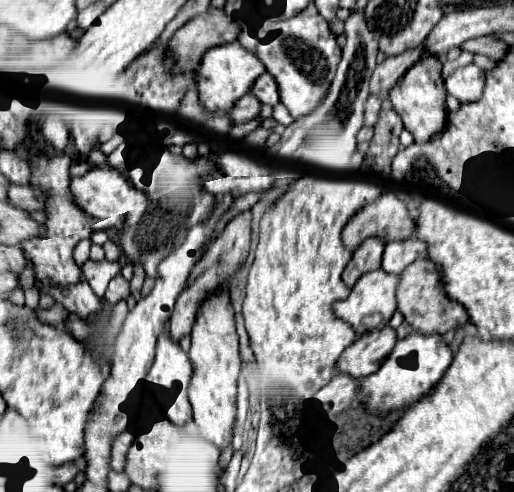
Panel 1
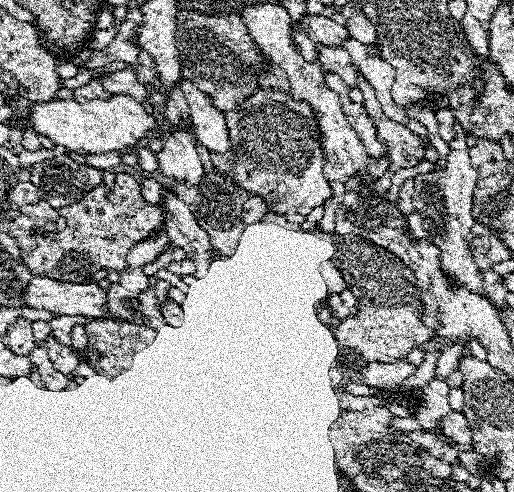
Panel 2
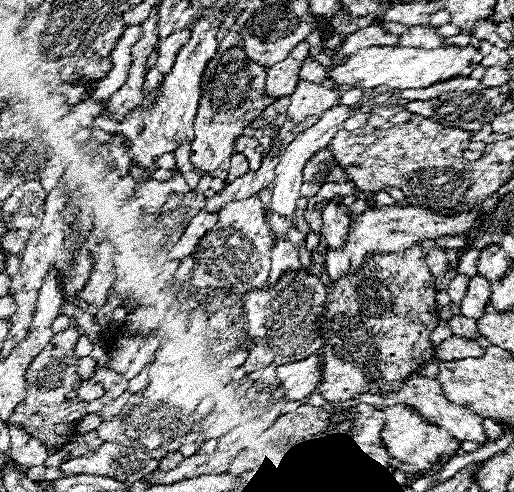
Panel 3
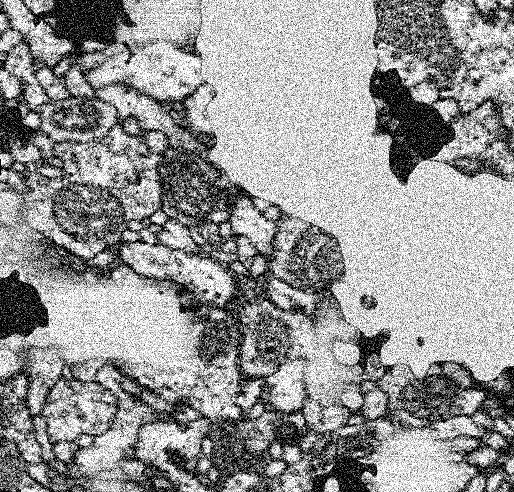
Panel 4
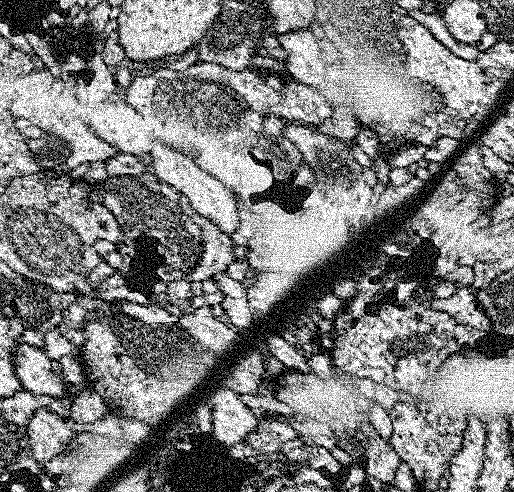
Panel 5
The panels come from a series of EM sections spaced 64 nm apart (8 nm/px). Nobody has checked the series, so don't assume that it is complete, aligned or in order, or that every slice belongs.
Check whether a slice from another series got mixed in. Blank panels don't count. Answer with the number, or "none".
1

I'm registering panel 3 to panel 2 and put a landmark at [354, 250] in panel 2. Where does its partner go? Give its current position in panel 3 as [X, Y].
[171, 215]

